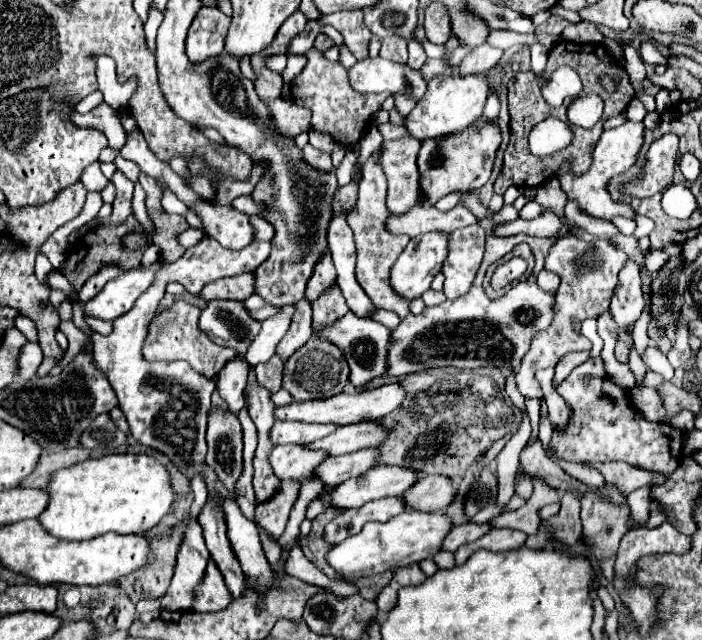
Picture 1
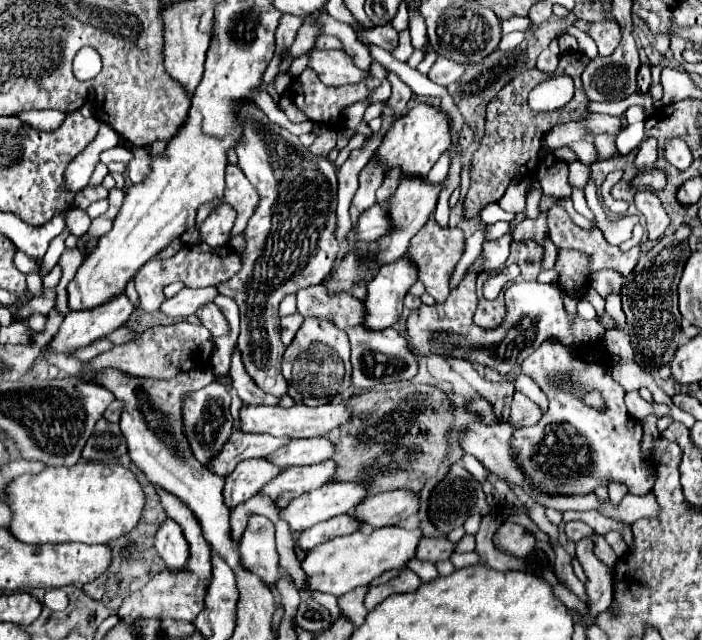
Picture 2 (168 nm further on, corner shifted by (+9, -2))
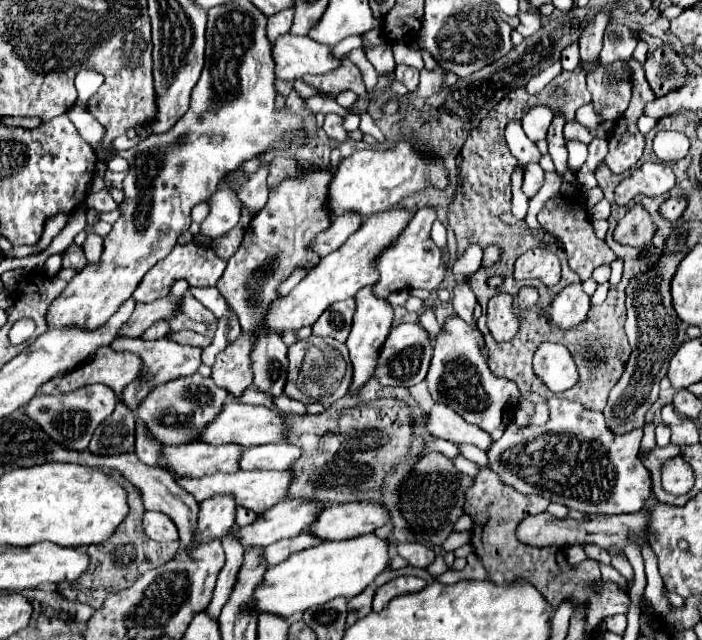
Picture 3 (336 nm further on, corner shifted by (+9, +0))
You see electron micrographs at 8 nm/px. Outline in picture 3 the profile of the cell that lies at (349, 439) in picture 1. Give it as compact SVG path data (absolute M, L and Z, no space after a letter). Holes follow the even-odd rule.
M269 443L259 447L249 447L243 451L243 459L239 461L241 469L291 469L301 451L293 443Z

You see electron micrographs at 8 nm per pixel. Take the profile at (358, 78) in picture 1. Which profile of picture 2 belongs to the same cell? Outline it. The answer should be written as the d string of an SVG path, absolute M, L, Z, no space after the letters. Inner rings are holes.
M313 47L311 53L305 53L309 57L309 67L319 75L319 79L325 85L347 85L347 83L359 83L369 73L361 71L353 65L351 57L343 51L333 49L317 49Z

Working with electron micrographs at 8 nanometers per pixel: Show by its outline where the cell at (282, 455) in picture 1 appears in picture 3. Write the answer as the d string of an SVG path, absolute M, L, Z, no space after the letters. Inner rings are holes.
M213 495L201 503L199 511L199 527L197 527L197 541L207 539L221 539L235 523L235 509L237 501L233 495Z

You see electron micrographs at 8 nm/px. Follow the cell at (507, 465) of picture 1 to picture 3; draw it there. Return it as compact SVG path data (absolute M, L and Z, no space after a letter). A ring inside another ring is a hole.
M453 531L447 541L443 543L443 551L455 551L457 547L471 541L471 531Z

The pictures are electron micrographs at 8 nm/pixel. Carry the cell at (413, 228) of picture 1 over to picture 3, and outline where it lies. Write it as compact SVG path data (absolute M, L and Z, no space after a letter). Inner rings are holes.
M345 211L343 215L335 217L331 227L317 235L317 239L315 239L315 253L325 257L331 251L337 251L363 225L363 221L365 221L365 217L355 213L355 211Z

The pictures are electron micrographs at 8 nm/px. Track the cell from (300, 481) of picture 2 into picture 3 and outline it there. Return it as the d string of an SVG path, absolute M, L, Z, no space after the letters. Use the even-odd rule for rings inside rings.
M237 471L237 473L209 475L209 477L203 477L203 479L187 479L185 477L183 481L179 481L179 485L185 491L189 491L197 501L203 501L203 499L207 499L211 495L217 495L217 493L231 493L231 495L235 495L235 499L239 499L241 507L247 507L247 509L255 511L257 515L261 515L269 507L283 501L289 493L291 483L293 483L293 473L291 471Z

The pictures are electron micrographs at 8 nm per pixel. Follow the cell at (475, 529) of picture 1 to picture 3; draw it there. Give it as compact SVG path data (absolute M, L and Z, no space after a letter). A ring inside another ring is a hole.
M403 543L397 547L399 555L409 561L413 567L427 567L435 559L435 551L423 543Z

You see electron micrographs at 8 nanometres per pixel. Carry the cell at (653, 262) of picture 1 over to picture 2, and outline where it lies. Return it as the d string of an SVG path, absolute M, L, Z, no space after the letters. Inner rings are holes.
M553 207L553 209L547 213L547 231L549 231L551 241L553 241L559 249L577 249L577 251L581 251L581 253L587 253L587 257L589 257L587 273L595 273L595 271L599 271L599 269L615 269L617 273L621 273L623 277L627 277L627 275L633 271L633 267L635 267L635 263L639 261L639 257L641 257L639 247L633 247L631 251L621 253L619 247L609 245L609 243L605 241L605 237L603 237L603 233L601 233L599 227L581 229L579 225L575 225L575 223L569 219L569 215L565 213L563 207Z

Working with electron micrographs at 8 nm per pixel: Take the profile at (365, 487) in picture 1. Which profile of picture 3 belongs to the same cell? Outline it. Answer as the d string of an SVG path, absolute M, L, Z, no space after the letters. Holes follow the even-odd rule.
M285 499L259 515L251 527L241 527L237 537L243 547L267 547L279 539L295 537L309 529L321 511L323 503L319 499Z

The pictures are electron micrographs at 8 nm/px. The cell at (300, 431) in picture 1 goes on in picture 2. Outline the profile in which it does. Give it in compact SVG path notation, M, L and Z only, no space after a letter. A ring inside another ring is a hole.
M233 431L223 449L207 463L207 469L215 475L227 477L233 473L237 463L253 459L253 457L267 457L275 449L287 445L287 437L271 437L271 435L257 435L257 433L241 433Z

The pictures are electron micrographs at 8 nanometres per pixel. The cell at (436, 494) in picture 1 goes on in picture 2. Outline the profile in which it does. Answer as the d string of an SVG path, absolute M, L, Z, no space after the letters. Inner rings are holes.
M391 491L391 493L377 493L363 499L363 505L353 509L355 517L363 521L363 525L383 527L383 525L397 525L409 515L415 515L419 509L419 501L411 491Z

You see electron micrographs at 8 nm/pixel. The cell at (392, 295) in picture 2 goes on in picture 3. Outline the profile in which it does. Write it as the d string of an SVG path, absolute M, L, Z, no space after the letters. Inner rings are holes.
M363 287L363 291L359 291L355 295L357 299L357 311L353 317L353 329L345 341L349 355L351 355L351 363L353 363L353 385L351 391L359 391L359 387L371 377L371 371L375 367L375 355L379 353L379 347L383 345L383 339L387 339L391 327L393 327L393 307L387 299L377 297L373 293L373 287Z

